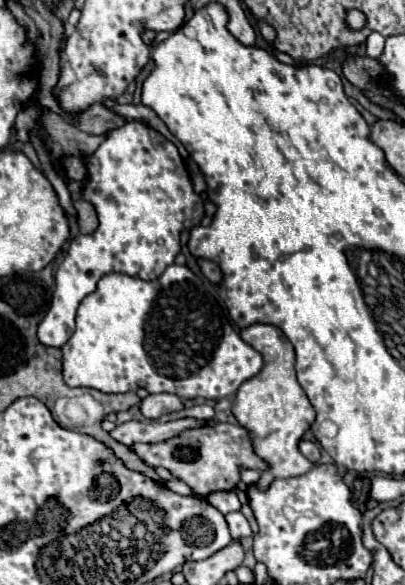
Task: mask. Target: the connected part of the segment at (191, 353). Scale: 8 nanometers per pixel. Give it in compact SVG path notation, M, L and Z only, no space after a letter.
M170 264L164 274L156 280L144 282L138 278L130 278L124 274L106 274L100 282L96 292L92 292L90 296L86 296L76 312L76 330L70 336L70 340L62 346L64 358L64 382L68 386L86 386L86 388L96 388L100 392L136 392L138 388L146 388L148 392L170 392L170 394L178 394L180 398L226 398L230 394L236 394L236 390L240 388L240 384L252 376L256 376L262 368L262 356L248 346L230 326L224 310L218 306L218 302L214 300L214 296L204 288L202 280L188 268L188 266L178 266L178 264Z

